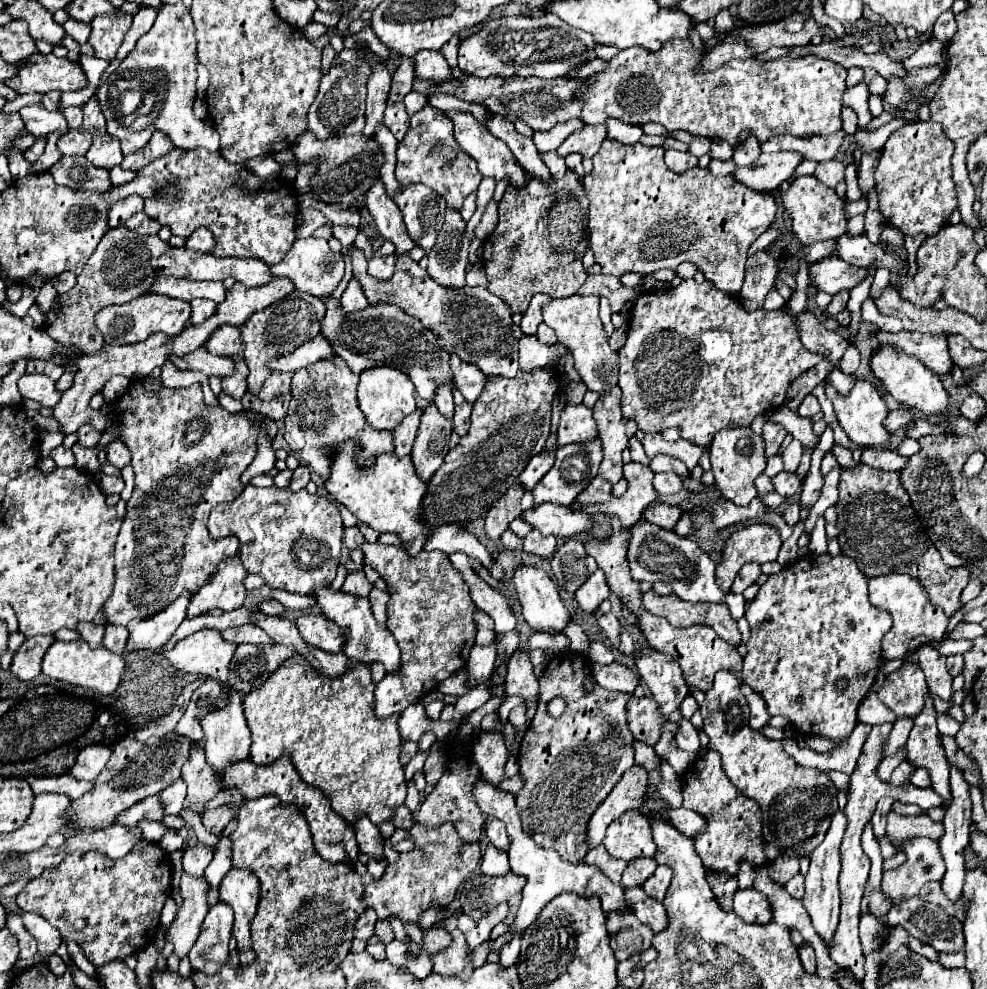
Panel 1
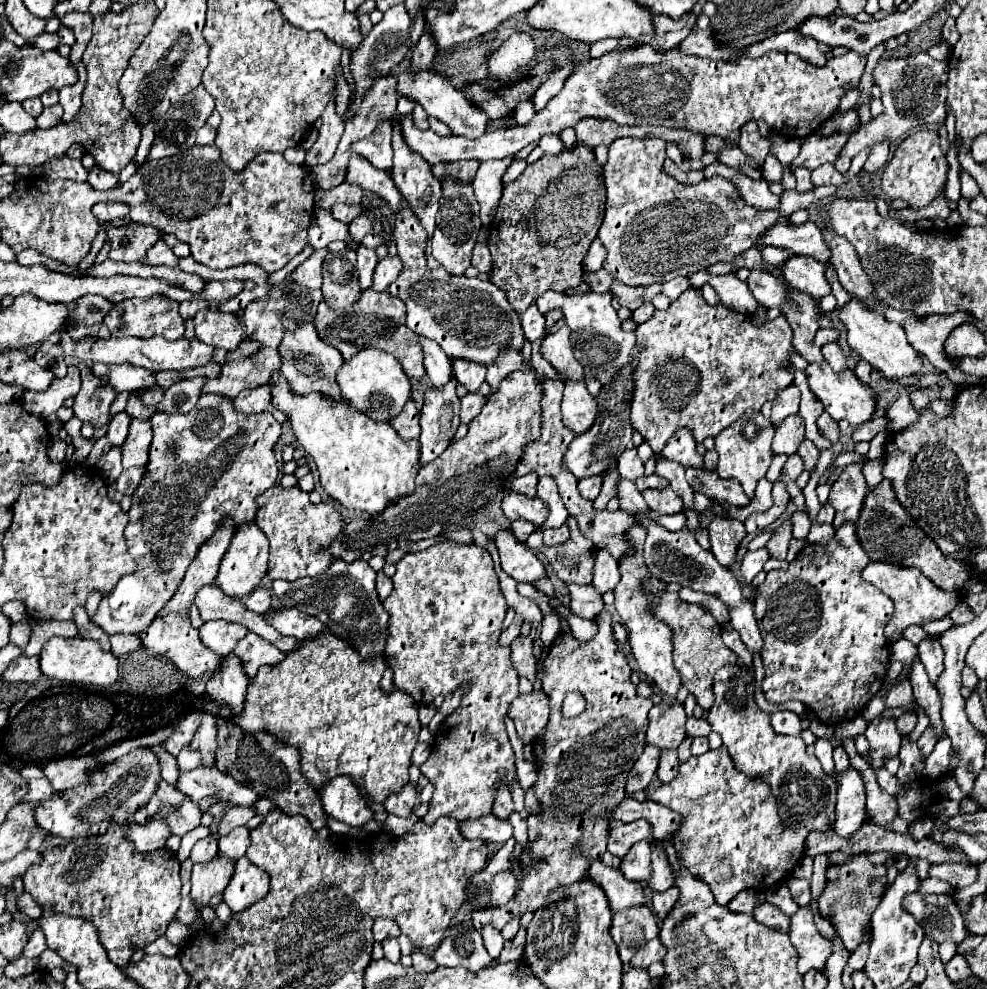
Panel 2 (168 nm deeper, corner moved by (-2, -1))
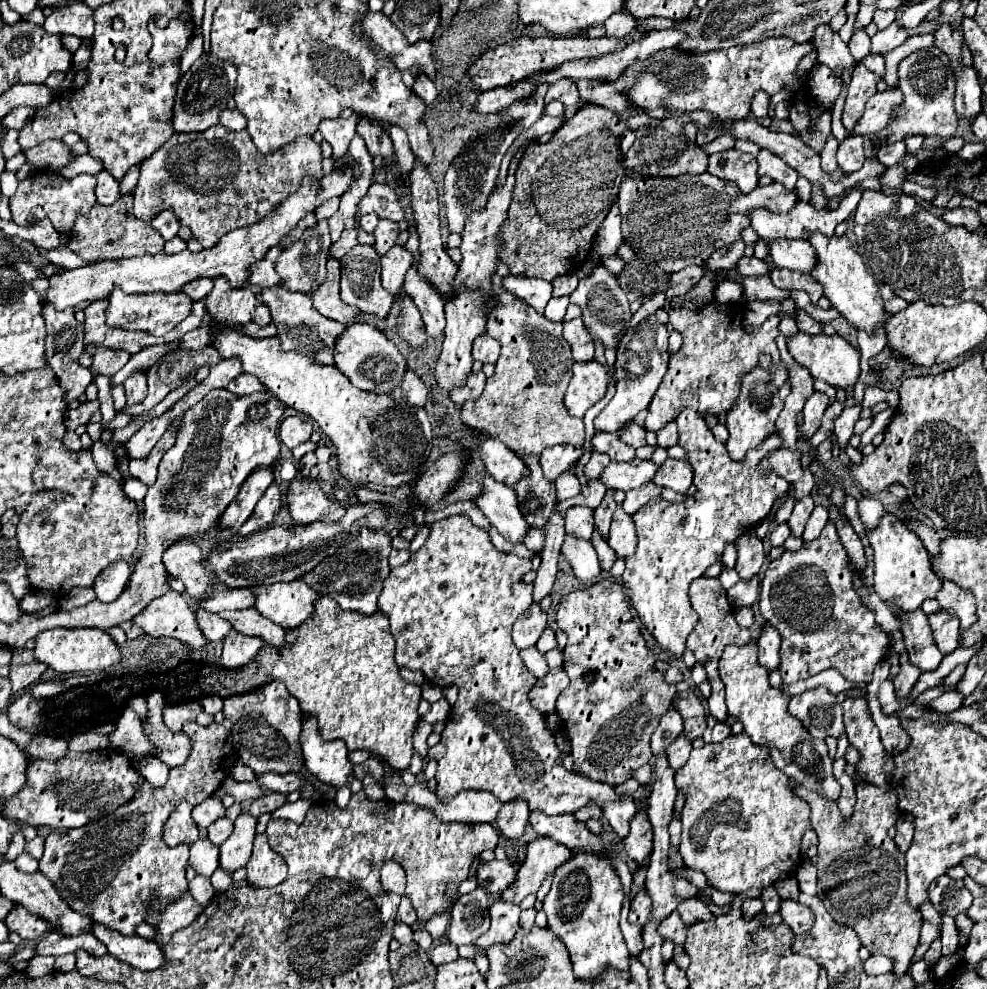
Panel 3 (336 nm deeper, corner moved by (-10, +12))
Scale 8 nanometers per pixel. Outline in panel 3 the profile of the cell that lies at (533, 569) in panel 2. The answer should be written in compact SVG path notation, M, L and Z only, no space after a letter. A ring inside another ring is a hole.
M486 474L482 482L482 492L472 502L482 510L490 524L496 526L506 540L522 544L524 534L528 530L528 522L520 514L512 488L496 482L490 474Z

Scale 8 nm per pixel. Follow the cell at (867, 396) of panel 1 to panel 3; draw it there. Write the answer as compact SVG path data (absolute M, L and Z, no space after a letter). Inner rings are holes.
M798 332L792 338L788 338L788 348L790 348L790 354L794 356L794 360L800 366L804 366L814 378L824 380L834 388L848 390L850 386L854 386L858 382L858 376L860 376L860 364L858 364L860 354L858 354L856 348L852 348L838 334L826 336L826 334L804 334L804 332Z

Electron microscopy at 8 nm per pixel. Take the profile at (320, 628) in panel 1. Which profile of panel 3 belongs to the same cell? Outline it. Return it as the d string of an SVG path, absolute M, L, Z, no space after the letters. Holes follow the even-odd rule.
M302 580L288 582L288 584L272 584L272 586L258 586L254 590L256 602L254 608L280 624L282 628L296 628L314 612L314 602L318 594Z

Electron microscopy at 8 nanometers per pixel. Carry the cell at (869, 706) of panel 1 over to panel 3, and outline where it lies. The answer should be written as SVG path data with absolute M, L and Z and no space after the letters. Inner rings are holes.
M950 690L950 692L942 694L940 698L932 700L932 706L936 706L936 710L940 710L940 712L954 712L964 704L964 698L966 698L964 694L956 692L956 690Z

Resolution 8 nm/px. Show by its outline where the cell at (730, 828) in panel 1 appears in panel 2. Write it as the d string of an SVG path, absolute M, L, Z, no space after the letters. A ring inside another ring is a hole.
M724 745L704 755L692 755L680 765L672 783L646 791L648 799L684 815L686 821L680 831L676 831L674 843L684 851L688 869L696 871L696 875L710 885L716 903L728 905L728 901L744 889L764 891L786 881L786 873L790 873L804 855L808 831L782 831L768 783L748 779L748 775L736 771Z

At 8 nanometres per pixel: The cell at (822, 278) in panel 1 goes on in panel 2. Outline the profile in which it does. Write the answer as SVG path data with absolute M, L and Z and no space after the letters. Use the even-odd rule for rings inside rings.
M794 255L782 265L782 275L790 287L820 299L824 295L830 295L830 291L832 291L824 269L826 269L824 263L820 263L812 257Z

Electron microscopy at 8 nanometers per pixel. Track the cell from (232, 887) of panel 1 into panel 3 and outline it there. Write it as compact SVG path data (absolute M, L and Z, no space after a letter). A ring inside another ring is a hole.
M256 834L252 858L246 864L248 880L252 886L278 886L286 880L286 862L278 856L266 840L266 834Z

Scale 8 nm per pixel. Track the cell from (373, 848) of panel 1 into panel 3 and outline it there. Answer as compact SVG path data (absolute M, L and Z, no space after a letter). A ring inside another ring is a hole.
M302 712L302 734L300 746L304 754L306 768L316 774L322 782L342 788L350 786L352 792L362 790L362 782L352 776L352 764L348 762L346 742L324 740L318 730L318 720L312 716L304 718Z

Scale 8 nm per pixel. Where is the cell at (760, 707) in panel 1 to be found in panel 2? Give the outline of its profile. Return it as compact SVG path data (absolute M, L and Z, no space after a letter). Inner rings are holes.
M776 711L770 715L770 723L776 733L784 735L800 735L800 717L794 711Z

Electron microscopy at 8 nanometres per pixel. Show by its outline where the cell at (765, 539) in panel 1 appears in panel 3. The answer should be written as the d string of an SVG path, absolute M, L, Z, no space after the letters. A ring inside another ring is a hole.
M812 496L796 502L794 512L792 512L790 520L788 520L794 536L802 536L802 534L804 534L804 526L806 526L806 522L808 522L812 510L814 510L814 500L812 500Z

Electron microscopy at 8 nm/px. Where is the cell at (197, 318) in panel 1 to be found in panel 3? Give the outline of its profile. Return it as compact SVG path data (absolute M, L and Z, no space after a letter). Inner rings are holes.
M198 278L194 282L188 282L182 286L182 292L186 292L192 300L204 300L208 296L208 292L212 290L214 280L212 278Z

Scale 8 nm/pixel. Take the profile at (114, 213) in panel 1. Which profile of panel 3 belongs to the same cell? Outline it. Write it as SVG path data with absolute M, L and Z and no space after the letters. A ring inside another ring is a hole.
M100 170L96 174L96 200L100 204L112 204L116 202L118 196L120 196L120 188L116 178L112 178L112 174L108 174L106 170Z

